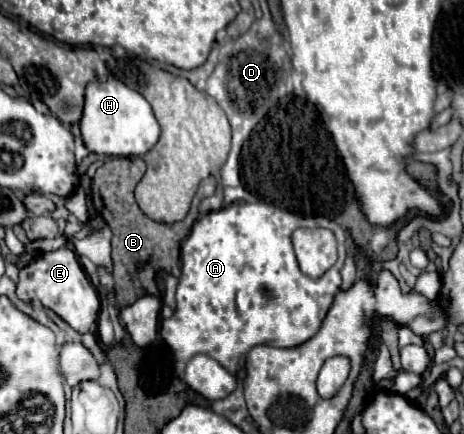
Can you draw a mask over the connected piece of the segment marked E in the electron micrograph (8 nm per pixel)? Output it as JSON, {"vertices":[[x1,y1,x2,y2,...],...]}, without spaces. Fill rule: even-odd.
{"vertices":[[62,247,54,253,44,253,40,259,22,269,18,281,18,297,24,301,40,301,44,307,60,315,78,333,90,333,96,327,100,295,86,277,76,253,68,247]]}

